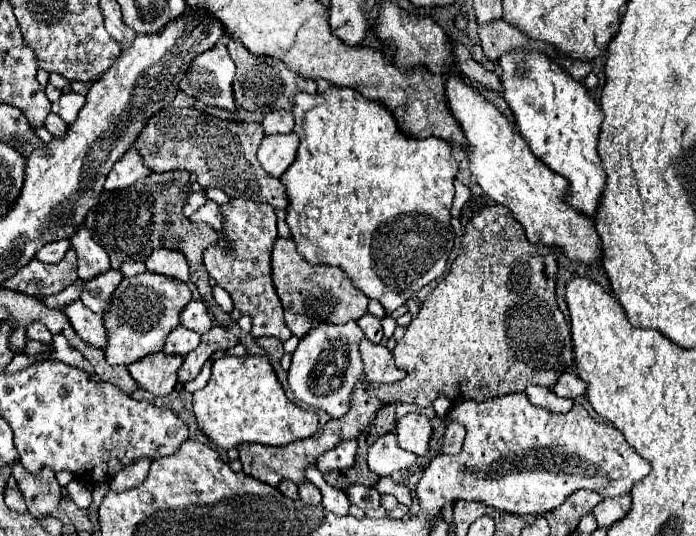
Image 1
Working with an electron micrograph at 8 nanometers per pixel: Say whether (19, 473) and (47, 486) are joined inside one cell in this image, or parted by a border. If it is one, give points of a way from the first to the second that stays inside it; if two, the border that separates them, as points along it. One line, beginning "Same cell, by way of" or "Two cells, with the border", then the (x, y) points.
Same cell, by way of (31, 484)

